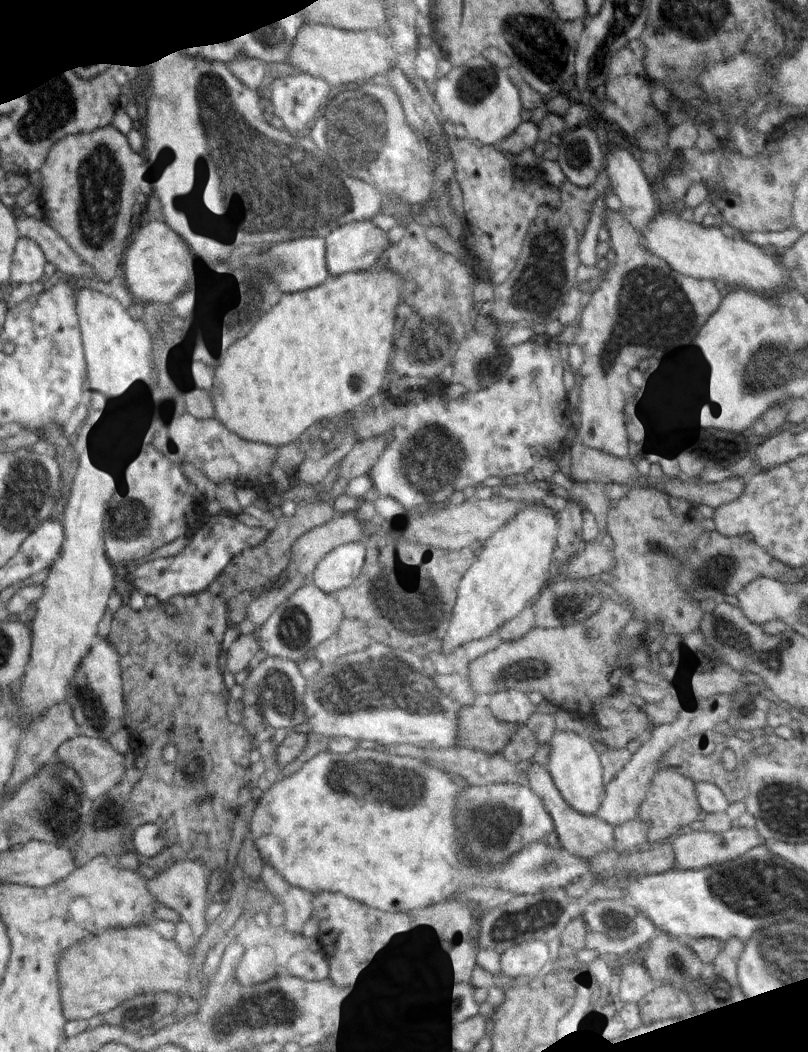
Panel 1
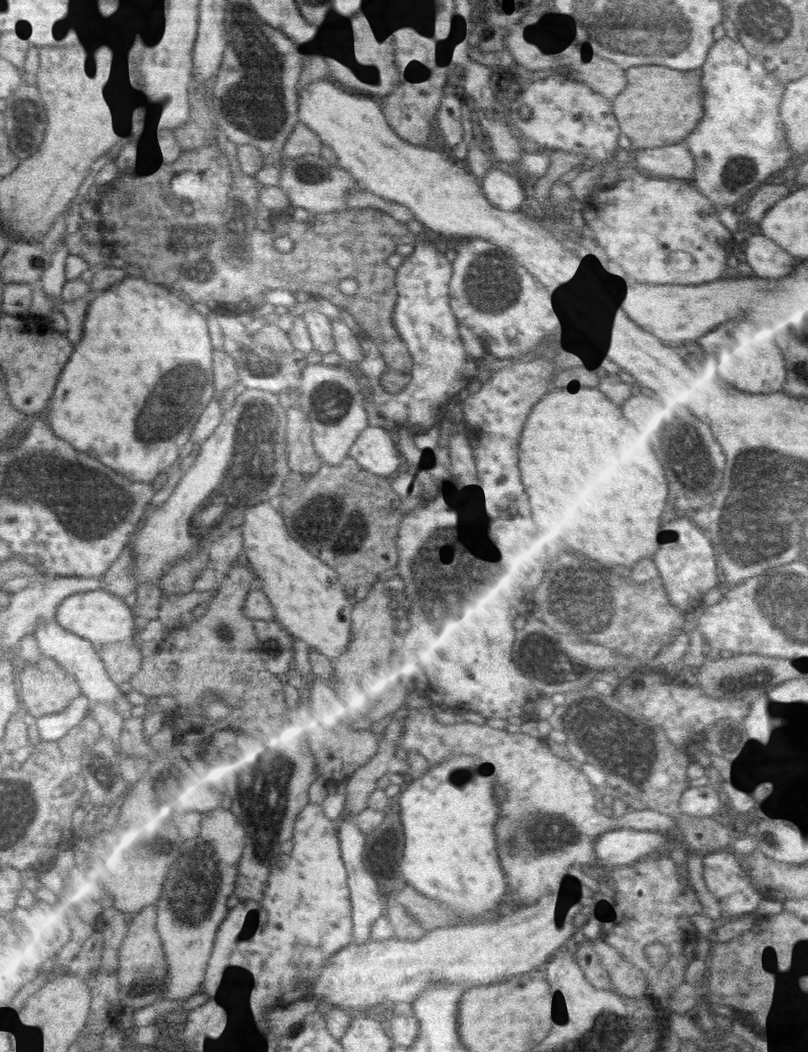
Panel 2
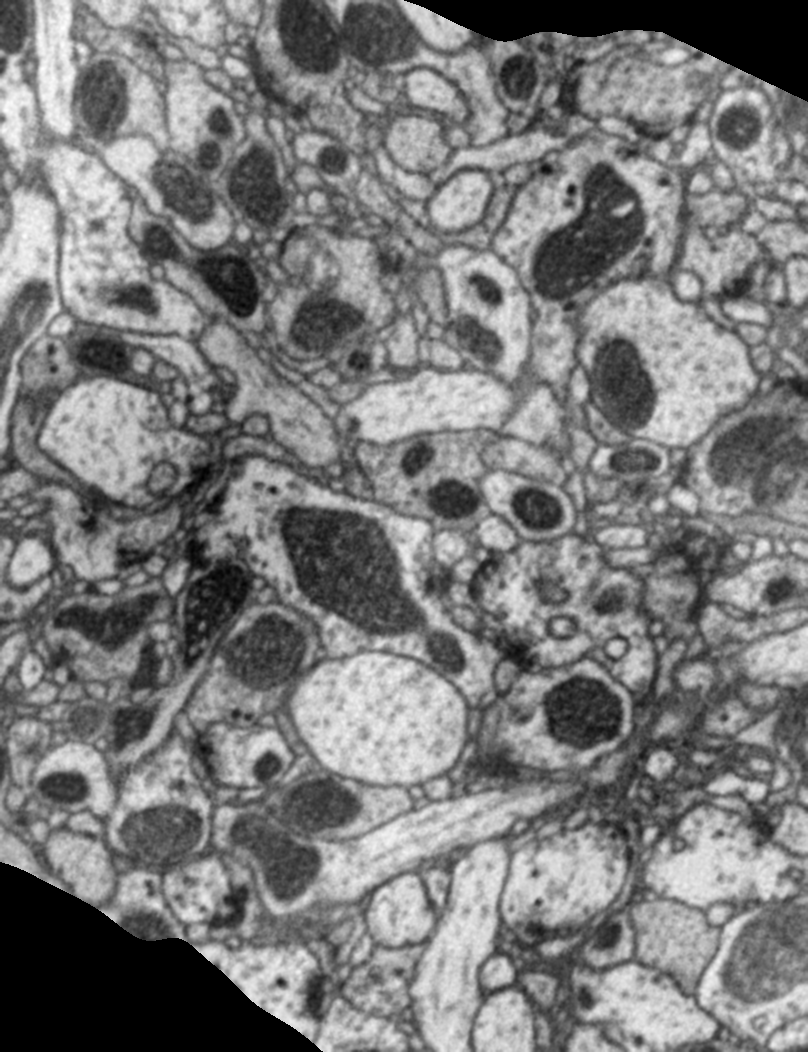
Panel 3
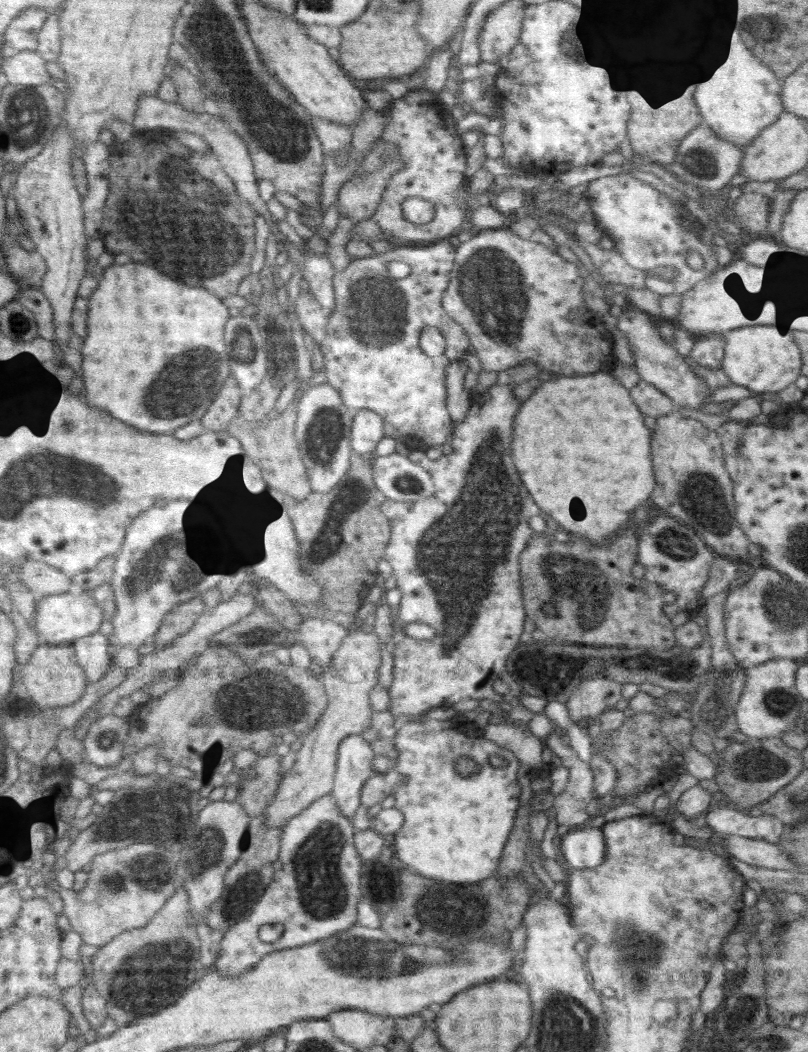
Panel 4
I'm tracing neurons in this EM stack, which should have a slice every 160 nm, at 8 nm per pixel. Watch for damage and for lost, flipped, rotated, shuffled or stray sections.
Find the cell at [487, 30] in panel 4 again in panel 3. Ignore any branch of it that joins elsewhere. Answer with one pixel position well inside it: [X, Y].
[796, 834]

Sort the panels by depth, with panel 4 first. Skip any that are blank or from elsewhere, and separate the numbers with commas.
4, 3, 2, 1

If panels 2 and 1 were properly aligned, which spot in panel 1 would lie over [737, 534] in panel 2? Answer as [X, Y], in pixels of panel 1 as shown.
[310, 212]

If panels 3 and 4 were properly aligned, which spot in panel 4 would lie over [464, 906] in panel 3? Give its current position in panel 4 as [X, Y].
[721, 308]

